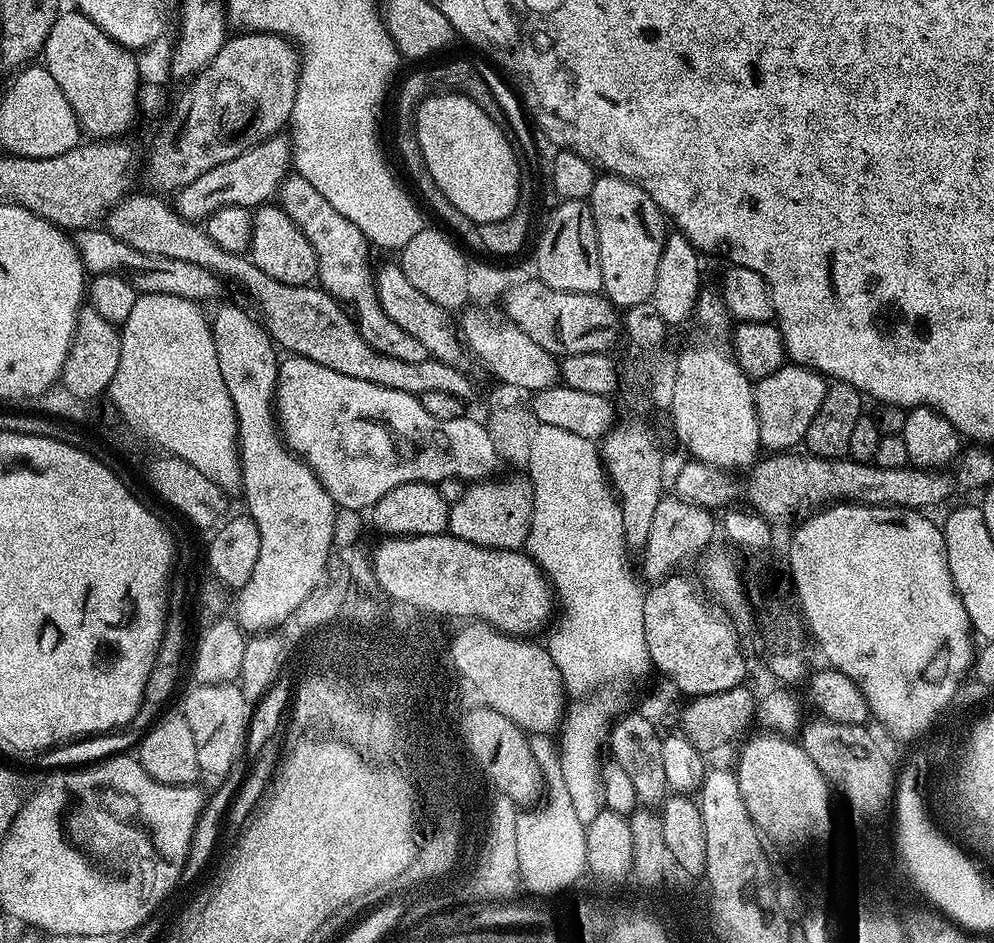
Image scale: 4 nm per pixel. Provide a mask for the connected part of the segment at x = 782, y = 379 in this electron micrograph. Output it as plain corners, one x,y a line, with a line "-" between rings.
795,362
785,363
783,368
774,370
774,374
755,381
754,405
761,449
776,454
795,449
803,441
827,389
828,384
821,373
815,368
806,368

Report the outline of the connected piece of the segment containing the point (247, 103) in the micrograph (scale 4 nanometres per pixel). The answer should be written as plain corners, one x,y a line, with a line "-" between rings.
252,32
249,34
236,34
224,41
222,50
214,54
214,58
203,68
201,72
195,73
191,77
192,85
188,92
180,96
180,101
171,109
172,117
160,128
160,133
152,140
152,145
148,148
148,161
144,164
144,180
149,184
151,191
156,194
175,193
177,190
186,187
194,178
199,178
201,174
206,174
206,170
214,170
214,166
222,166
222,162
230,162
230,158
238,158
246,150
250,150
255,144
261,144
263,140
268,140
281,131
280,127
287,125
292,119
292,106
296,97
296,82
298,79
298,54
289,41
281,36
274,36
268,32

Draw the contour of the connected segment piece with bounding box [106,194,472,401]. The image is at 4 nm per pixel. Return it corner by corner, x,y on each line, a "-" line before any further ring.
128,194
111,205
106,212
107,232
126,242
126,246
142,250
142,254
189,260
210,269
219,277
229,276
237,280
252,294
253,300
260,307
258,316
264,329
285,353
305,356
322,366
330,366
330,370
338,370
338,374
362,378
362,382
374,382
390,390
402,390
411,396
420,397
423,392
430,390
446,390
459,400
469,399
472,384
459,372
459,367
431,358
422,362
402,362
402,358
390,358
390,354
376,352
368,345
366,338
362,338
355,319
346,311
345,305
335,300
329,292
319,286
306,284
286,286
270,278
270,274
262,274
262,270
258,270
258,266
254,266
247,255
230,254
228,250
222,250
199,223
181,219
169,201
168,204
164,201
167,199
156,194
147,195

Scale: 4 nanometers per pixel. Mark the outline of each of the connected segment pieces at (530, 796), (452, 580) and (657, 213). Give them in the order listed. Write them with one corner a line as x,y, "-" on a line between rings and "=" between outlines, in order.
479,706
473,712
468,712
461,722
460,728
464,731
463,743
467,751
472,751
475,763
481,773
501,790
503,799
517,805
532,806
540,796
540,787
544,780
540,777
540,764
536,761
536,756
532,753
532,748
528,745
529,737
523,728
519,728
510,718
498,714
498,710
487,706
=
451,534
439,536
406,536
388,538
376,548
376,557
370,563
376,573
377,582
390,598
409,602
418,611
439,618
446,616
468,616
469,621
483,622
503,632
505,636
536,638
548,624
554,604
554,588
543,569
528,555
527,551
502,548
484,548
470,541
459,540
=
611,174
597,175
587,203
592,206
598,230
598,258
602,266
602,292
617,309
647,304
654,294
658,262
662,259
666,217
660,207
634,182

